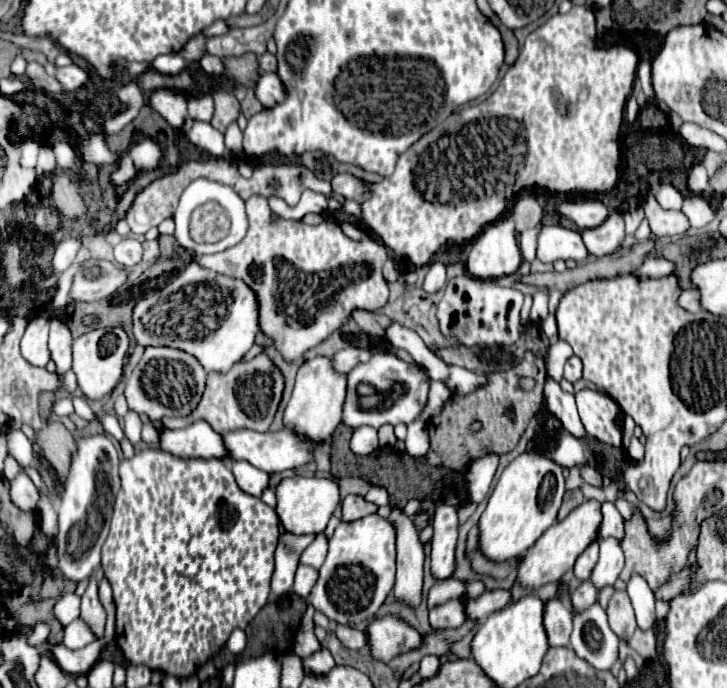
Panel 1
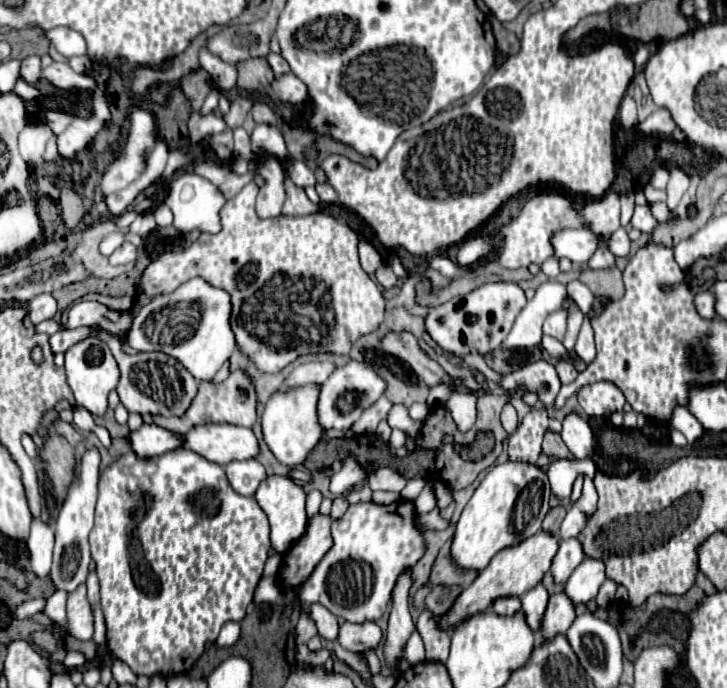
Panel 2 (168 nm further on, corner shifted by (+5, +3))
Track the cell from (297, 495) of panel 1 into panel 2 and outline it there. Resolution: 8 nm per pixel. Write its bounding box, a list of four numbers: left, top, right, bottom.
[254,476,306,554]

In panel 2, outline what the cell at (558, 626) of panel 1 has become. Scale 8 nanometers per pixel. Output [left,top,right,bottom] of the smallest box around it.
[522,584,548,632]

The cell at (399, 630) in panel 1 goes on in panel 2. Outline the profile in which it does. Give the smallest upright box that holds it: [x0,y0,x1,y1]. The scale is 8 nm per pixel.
[338,622,382,652]

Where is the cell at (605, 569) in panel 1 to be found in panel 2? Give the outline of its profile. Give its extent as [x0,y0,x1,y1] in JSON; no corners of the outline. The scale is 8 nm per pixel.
[564,558,606,606]

